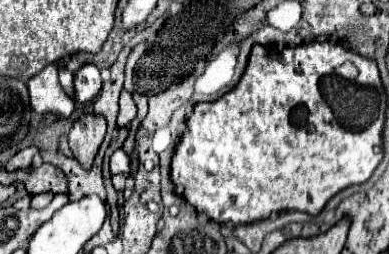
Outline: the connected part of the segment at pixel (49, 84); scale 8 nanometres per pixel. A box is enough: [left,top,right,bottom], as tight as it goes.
[27,65,75,117]

